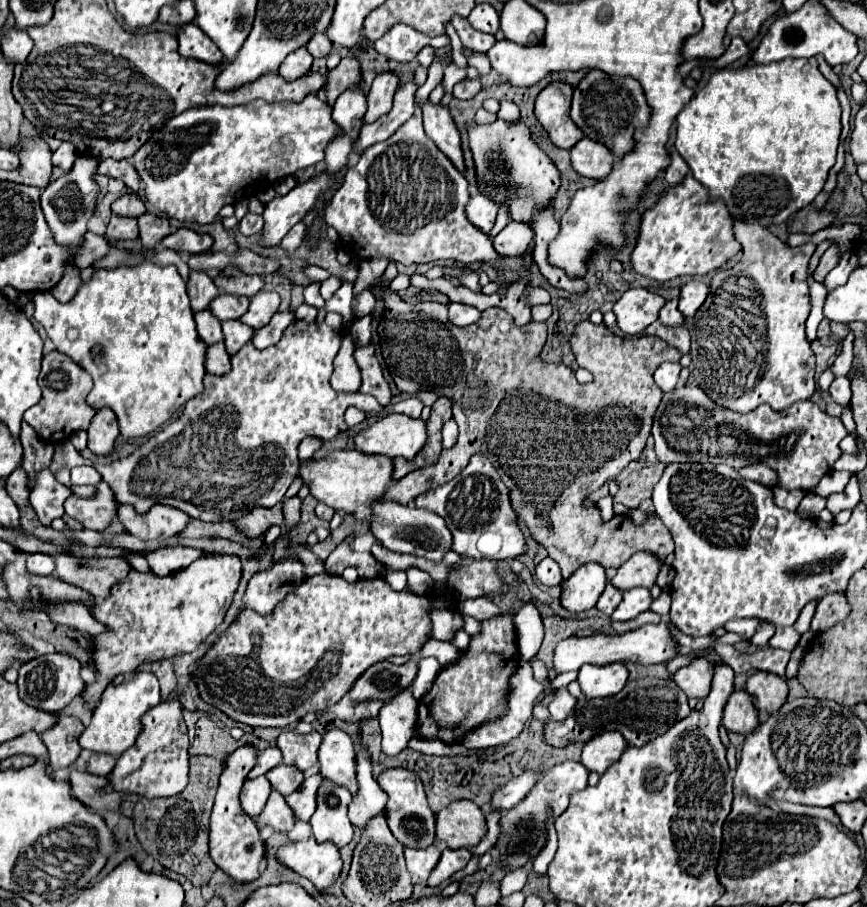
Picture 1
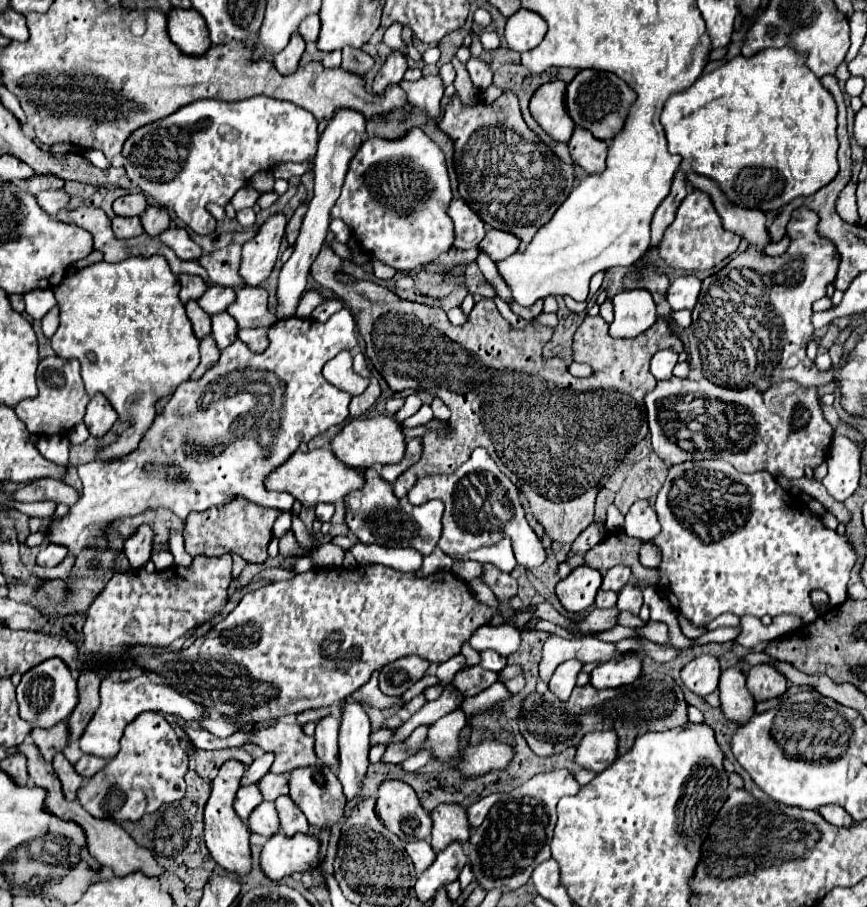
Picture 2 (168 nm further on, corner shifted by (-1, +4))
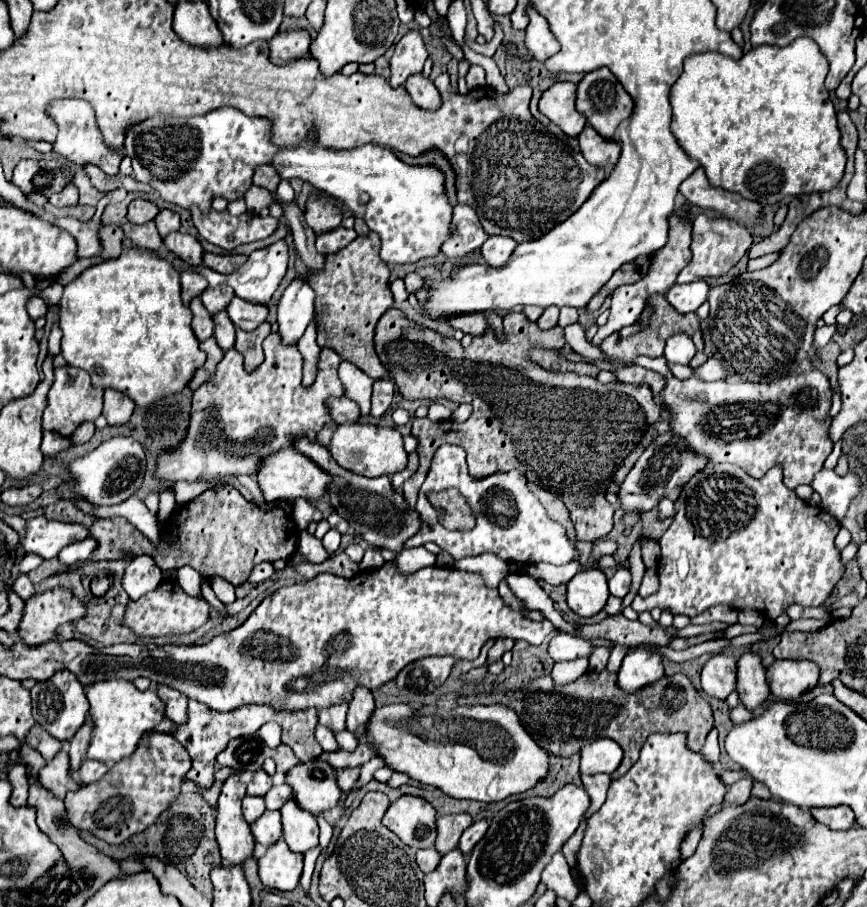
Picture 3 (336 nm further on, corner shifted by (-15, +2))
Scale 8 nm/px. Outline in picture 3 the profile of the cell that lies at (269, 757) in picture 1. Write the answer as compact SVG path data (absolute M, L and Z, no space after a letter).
M256 770L254 772L254 778L250 780L250 784L248 784L248 794L250 796L264 796L268 790L272 788L272 778L270 778L270 774L266 772L266 770Z

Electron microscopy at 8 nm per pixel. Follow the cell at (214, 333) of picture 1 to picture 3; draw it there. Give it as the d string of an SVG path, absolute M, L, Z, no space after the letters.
M196 298L190 302L190 310L194 314L194 320L192 320L192 330L196 334L196 338L200 342L204 342L206 338L212 338L214 336L214 320L212 320L212 314L204 308L202 300Z

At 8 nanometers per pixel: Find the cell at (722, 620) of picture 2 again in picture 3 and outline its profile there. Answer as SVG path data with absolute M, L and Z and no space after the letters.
M712 606L708 612L702 612L700 616L692 618L692 624L710 624L710 622L724 622L724 624L736 624L738 612L728 606Z

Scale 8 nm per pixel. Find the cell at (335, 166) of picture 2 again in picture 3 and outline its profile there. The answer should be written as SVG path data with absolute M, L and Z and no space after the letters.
M304 278L292 280L278 304L278 326L282 340L294 344L302 338L314 318L314 290Z

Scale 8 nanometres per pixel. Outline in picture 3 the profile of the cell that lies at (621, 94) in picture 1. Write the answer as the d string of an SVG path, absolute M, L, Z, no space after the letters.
M598 68L588 72L582 82L578 84L578 94L576 94L576 108L582 112L592 128L600 132L600 136L612 140L616 134L616 128L622 120L626 120L632 114L632 96L622 88L618 78L608 70L608 68Z

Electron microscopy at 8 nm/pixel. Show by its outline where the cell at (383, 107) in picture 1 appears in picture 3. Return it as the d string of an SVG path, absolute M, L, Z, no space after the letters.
M410 30L394 48L394 54L390 58L390 86L400 86L406 82L408 76L422 72L422 66L428 58L428 52L424 48L424 42L418 34L418 30Z

